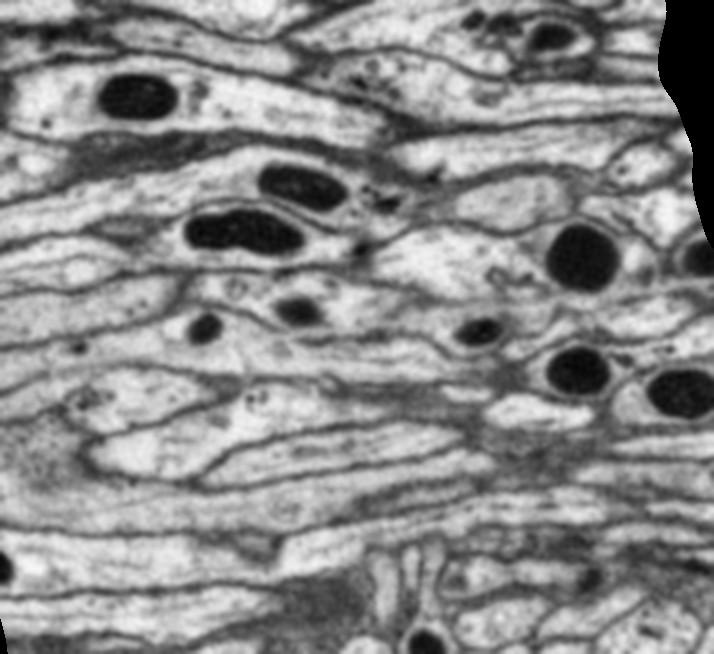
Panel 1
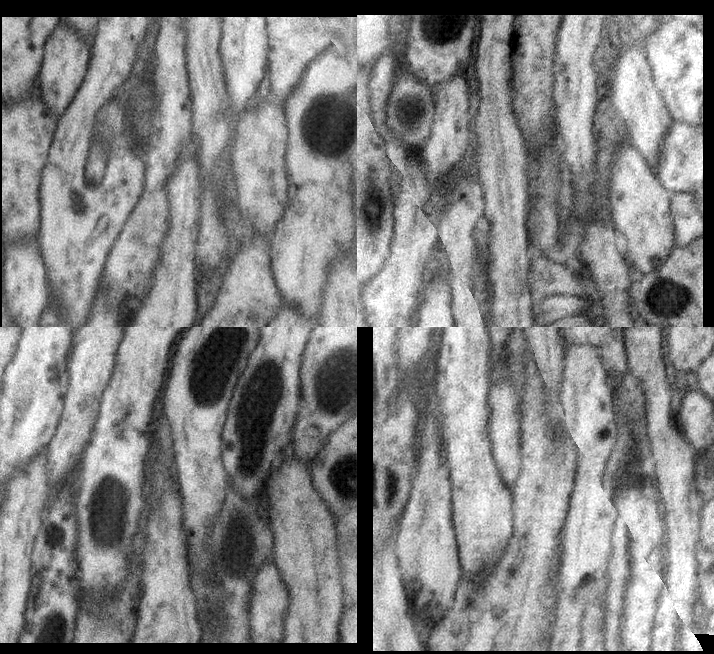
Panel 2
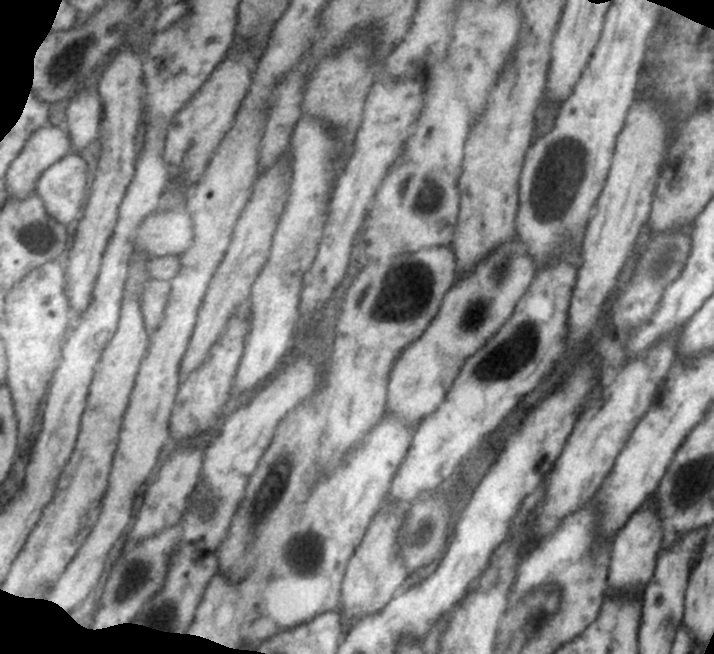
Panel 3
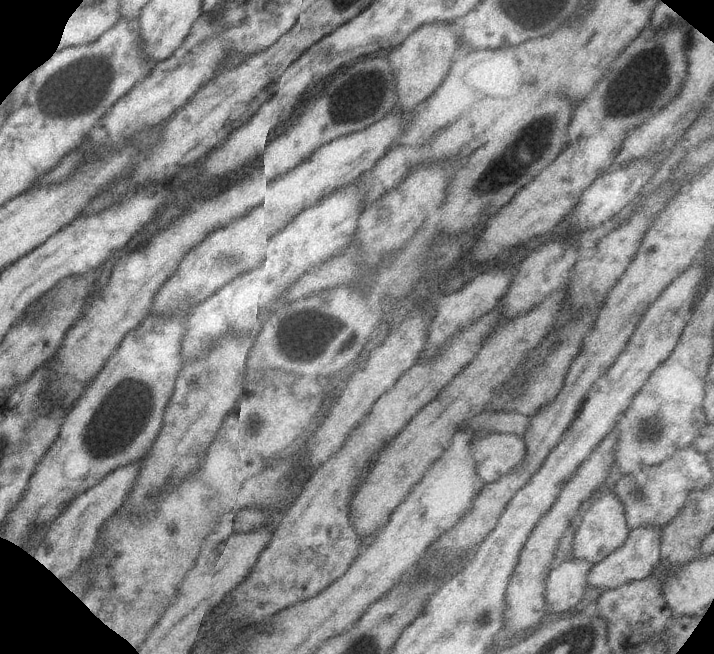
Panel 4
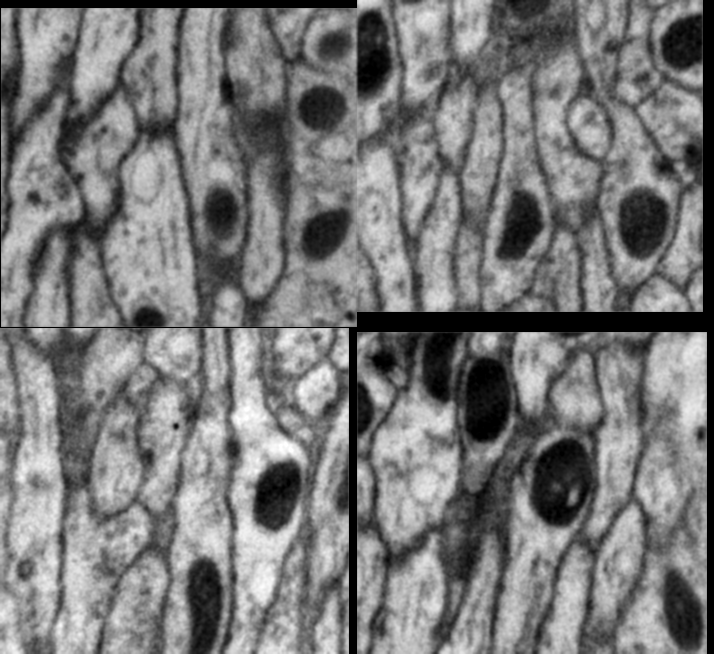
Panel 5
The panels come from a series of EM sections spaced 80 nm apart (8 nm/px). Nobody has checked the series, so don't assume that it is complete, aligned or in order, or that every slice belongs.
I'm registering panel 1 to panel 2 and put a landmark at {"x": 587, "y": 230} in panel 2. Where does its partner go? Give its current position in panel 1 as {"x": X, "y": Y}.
{"x": 487, "y": 562}

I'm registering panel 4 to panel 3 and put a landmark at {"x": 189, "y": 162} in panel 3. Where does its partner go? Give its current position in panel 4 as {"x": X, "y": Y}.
{"x": 471, "y": 523}

